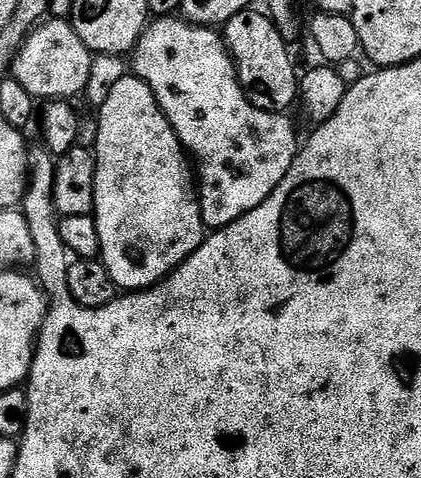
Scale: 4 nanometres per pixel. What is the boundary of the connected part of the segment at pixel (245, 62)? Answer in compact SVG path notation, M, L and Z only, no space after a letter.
M249 6L243 12L234 14L234 18L223 25L224 42L236 64L236 73L248 101L267 112L287 113L288 107L297 103L300 94L300 76L292 61L292 52L288 49L291 47L289 41L282 38L267 11L255 12L254 8Z

